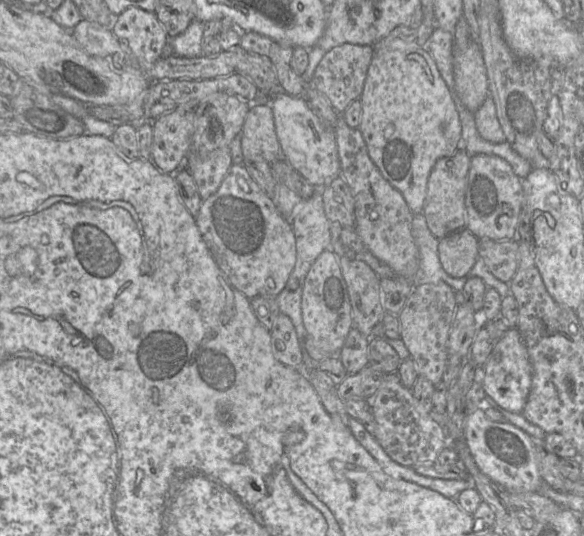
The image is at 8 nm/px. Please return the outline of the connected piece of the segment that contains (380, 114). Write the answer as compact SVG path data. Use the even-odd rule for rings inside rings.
M394 40L374 50L359 100L362 114L358 129L370 158L383 177L401 192L413 214L423 213L428 179L435 163L442 157L453 155L460 148L462 140L462 125L456 104L434 59L423 48L401 40Z

